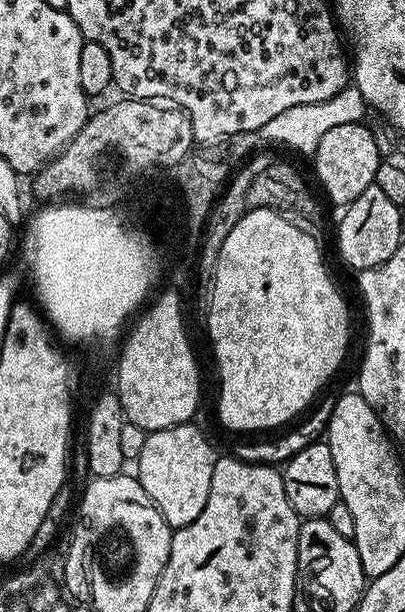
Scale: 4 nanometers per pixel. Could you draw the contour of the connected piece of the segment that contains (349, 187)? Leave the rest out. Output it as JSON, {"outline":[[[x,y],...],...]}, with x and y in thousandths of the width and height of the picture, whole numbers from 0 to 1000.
{"outline":[[[899,206],[815,211],[815,217],[805,217],[795,230],[785,230],[785,243],[775,255],[780,292],[790,297],[802,322],[820,332],[840,332],[837,335],[872,332],[906,306],[921,304],[928,297],[943,255],[923,232],[921,211]]]}

